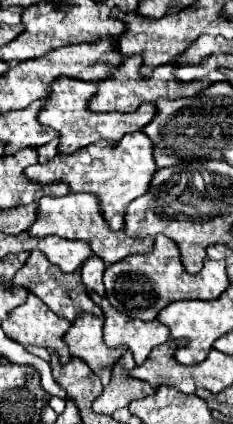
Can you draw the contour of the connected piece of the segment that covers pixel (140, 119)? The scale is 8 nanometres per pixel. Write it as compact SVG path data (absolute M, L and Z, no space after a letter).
M60 78L60 80L56 80L56 84L52 84L52 94L48 94L44 98L44 108L40 110L38 120L40 120L40 124L58 132L58 138L60 138L58 152L74 154L76 150L80 150L92 142L98 142L102 138L118 142L124 134L136 132L142 126L146 126L156 112L154 104L142 104L138 110L134 110L130 114L122 114L122 112L94 114L86 108L86 102L90 96L94 96L94 92L96 92L94 82L82 82L82 80L74 80L74 78Z

